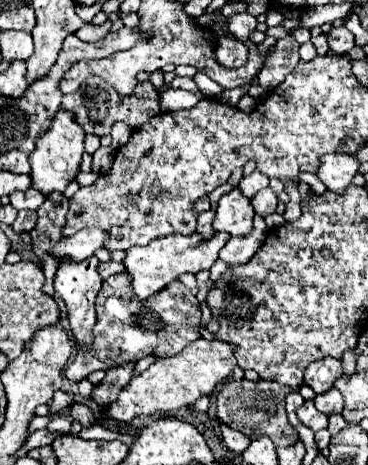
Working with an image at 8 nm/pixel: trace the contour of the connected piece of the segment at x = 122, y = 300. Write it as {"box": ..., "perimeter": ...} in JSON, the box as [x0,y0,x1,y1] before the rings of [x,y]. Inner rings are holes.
{"box":[65,272,201,382],"perimeter":[[[125,272],[111,276],[109,280],[103,282],[95,308],[97,308],[97,324],[93,328],[95,340],[87,350],[87,354],[77,354],[75,360],[65,368],[65,378],[71,382],[81,382],[93,370],[105,370],[129,360],[137,362],[149,354],[157,354],[157,358],[173,356],[175,352],[181,352],[189,342],[201,336],[199,302],[177,280],[167,284],[159,294],[153,294],[147,300],[139,300],[131,290],[131,278],[127,278]]]}

